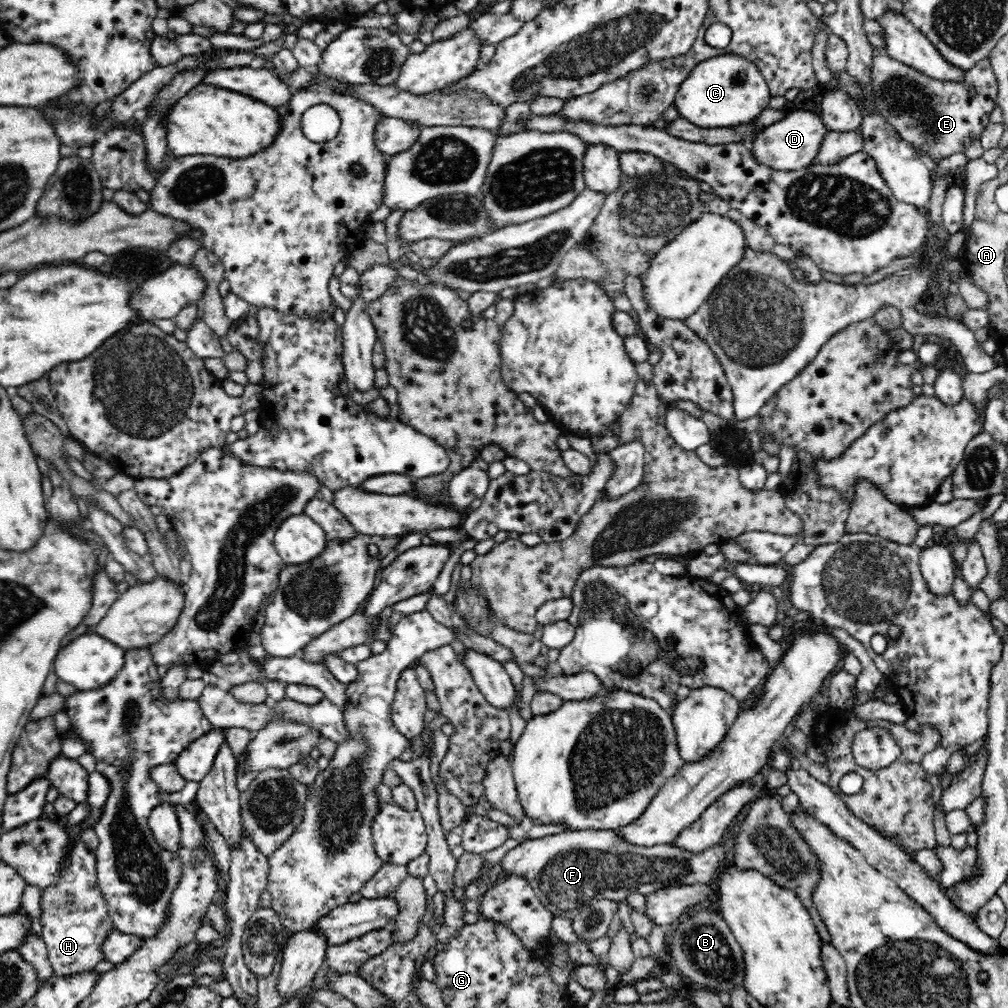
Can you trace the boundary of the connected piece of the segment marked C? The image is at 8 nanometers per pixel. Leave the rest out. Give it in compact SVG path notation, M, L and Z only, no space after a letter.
M726 53L699 62L688 74L688 78L684 78L684 82L680 82L680 88L678 88L672 106L678 111L678 116L700 128L730 128L754 121L765 109L769 108L770 99L771 93L762 73L758 71L758 67L738 55Z

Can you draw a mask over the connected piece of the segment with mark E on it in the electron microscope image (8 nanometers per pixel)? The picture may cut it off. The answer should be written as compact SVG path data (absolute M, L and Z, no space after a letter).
M886 52L878 56L872 56L870 62L870 84L861 84L853 80L848 70L838 72L836 78L824 88L830 94L832 91L842 91L855 100L857 106L863 114L871 116L882 116L885 118L902 141L908 142L921 157L930 160L940 160L958 153L964 154L973 141L981 140L982 132L990 125L988 117L998 105L997 76L992 71L990 59L984 58L977 62L972 68L965 71L962 80L936 80L931 76L926 76L923 72L890 58Z

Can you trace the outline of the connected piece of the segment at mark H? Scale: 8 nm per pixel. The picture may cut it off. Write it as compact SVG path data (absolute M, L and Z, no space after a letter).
M78 839L71 846L60 878L54 886L41 892L41 936L54 975L58 977L90 972L102 960L102 942L106 940L107 932L114 928L96 882L96 864L94 852L88 851L84 842Z

